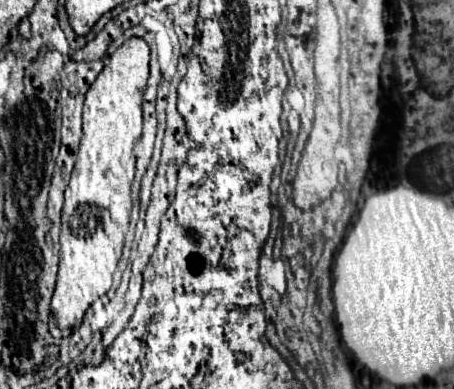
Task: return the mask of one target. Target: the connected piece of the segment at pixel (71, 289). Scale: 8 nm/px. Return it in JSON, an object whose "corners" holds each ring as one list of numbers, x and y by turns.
{"corners":[[130,37,130,41,124,41,124,45,110,55,108,65,86,93,84,135,62,209,60,269,52,297,52,315,58,326,48,324,54,338,61,338,64,329,74,331,80,327,88,307,112,287,112,275,122,257,124,235,132,211,130,185,136,161,134,145,142,135,142,97,150,71,148,63,148,43,140,37]]}

